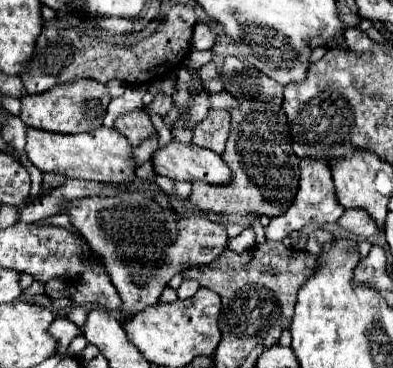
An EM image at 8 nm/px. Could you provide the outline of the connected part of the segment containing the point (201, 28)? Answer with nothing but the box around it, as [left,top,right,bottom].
[192,23,218,51]

